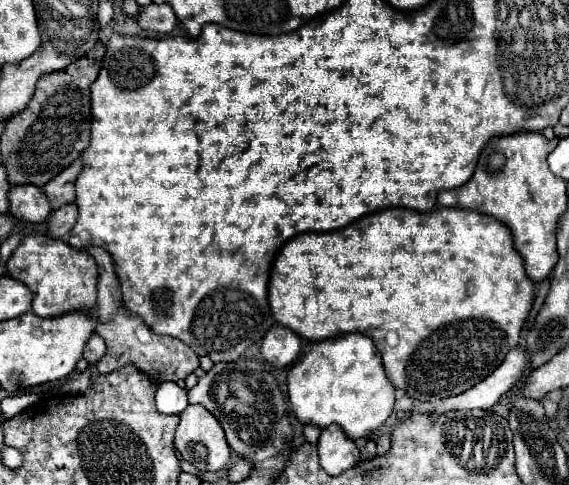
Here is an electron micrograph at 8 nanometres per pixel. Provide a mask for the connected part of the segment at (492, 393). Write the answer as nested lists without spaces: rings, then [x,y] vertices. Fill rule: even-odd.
[[[515,347],[507,353],[505,361],[479,385],[481,389],[469,389],[457,397],[445,399],[433,415],[449,413],[449,411],[461,411],[461,409],[489,409],[493,407],[509,389],[515,385],[515,381],[521,377],[521,373],[527,369],[527,351],[521,347]]]

